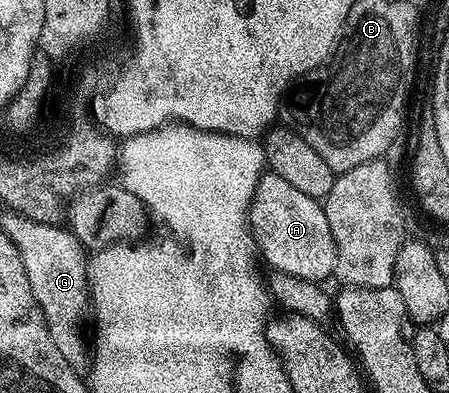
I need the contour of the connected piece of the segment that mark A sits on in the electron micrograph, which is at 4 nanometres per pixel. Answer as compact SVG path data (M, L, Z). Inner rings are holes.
M266 171L259 179L248 215L256 252L265 256L270 270L320 283L336 274L335 239L331 235L331 223L327 223L324 204L318 198L303 195L303 191L291 187L287 179Z

